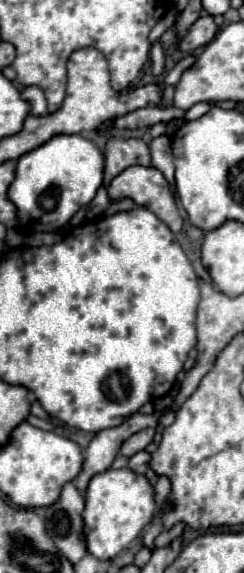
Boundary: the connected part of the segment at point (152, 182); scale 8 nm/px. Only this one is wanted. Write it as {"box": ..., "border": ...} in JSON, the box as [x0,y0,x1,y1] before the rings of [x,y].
{"box":[107,167,183,233],"border":[[[127,167],[111,181],[107,193],[111,203],[131,199],[137,205],[151,209],[173,233],[181,231],[183,219],[169,191],[169,183],[155,167]]]}

